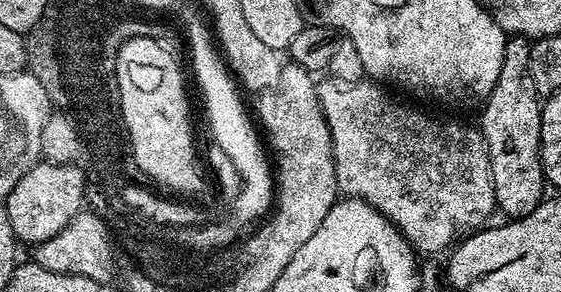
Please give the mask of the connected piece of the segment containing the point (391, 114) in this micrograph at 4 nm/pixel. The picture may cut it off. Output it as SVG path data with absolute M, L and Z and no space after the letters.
M325 80L325 83L322 81L318 85L317 98L321 101L321 111L333 141L338 191L350 198L361 198L369 206L374 206L401 231L418 255L437 254L445 249L448 251L458 235L481 224L476 222L494 213L497 201L493 195L485 141L476 125L468 126L465 122L441 123L421 110L412 110L396 102L388 92L384 85L373 80L348 84Z

